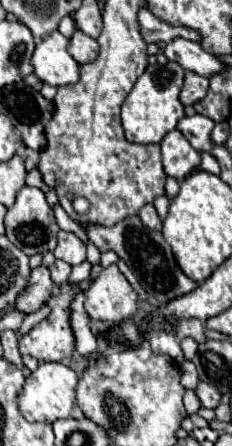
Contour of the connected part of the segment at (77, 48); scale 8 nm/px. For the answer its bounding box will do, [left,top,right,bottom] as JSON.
[69,31,99,63]

